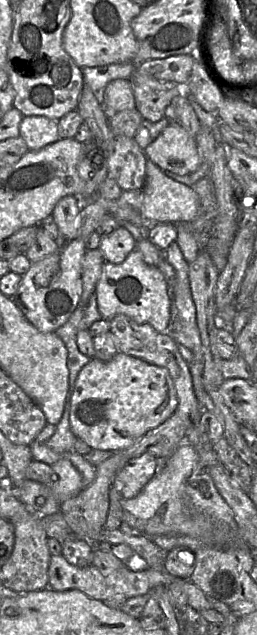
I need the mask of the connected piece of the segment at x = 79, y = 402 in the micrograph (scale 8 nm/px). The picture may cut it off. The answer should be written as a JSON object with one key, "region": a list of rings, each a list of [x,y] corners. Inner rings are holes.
{"region":[[[118,352],[109,361],[91,358],[78,373],[70,399],[70,428],[92,449],[119,451],[163,424],[177,407],[178,397],[166,368]]]}

